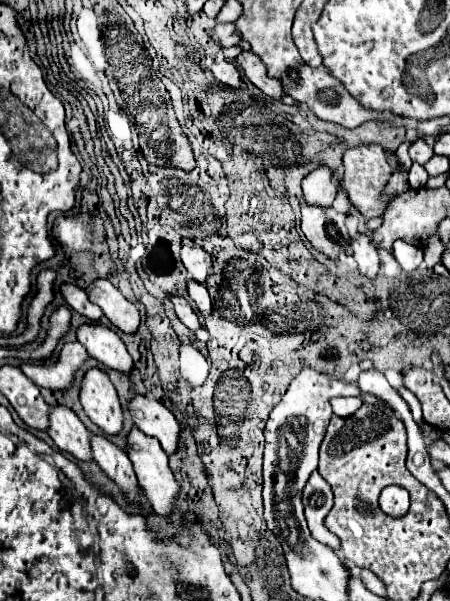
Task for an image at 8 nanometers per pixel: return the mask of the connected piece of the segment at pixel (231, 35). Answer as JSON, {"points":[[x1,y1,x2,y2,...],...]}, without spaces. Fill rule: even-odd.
{"points":[[216,24,210,30,210,38,212,38,212,42,216,42,222,48,236,46,238,40,240,40,240,36,236,34,236,26,234,24]]}

